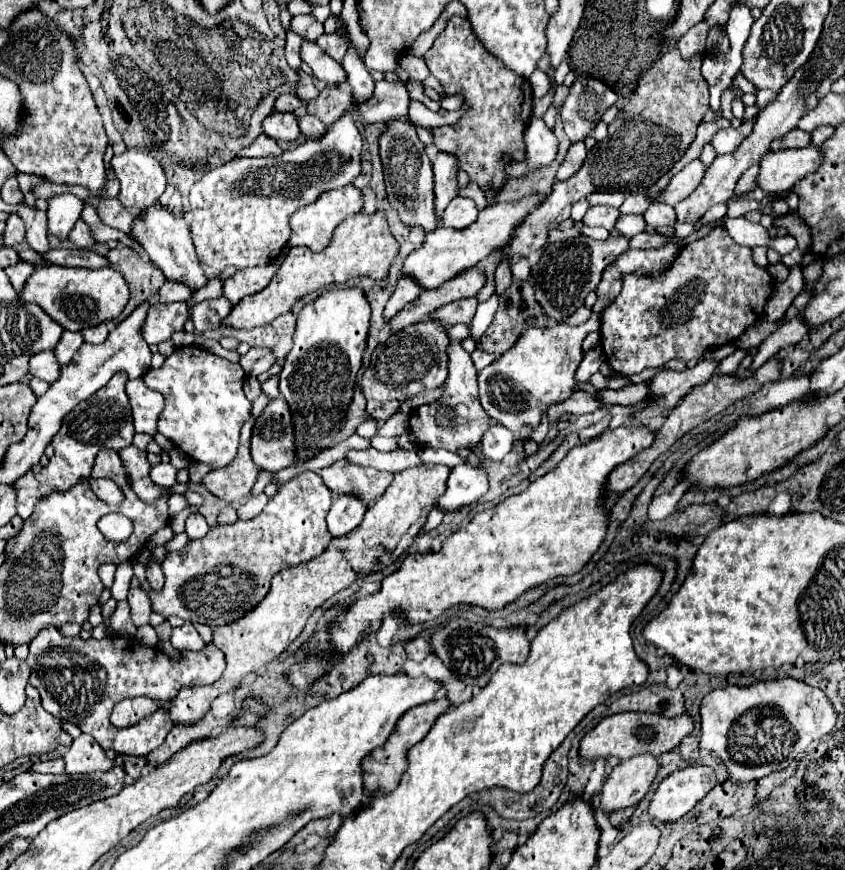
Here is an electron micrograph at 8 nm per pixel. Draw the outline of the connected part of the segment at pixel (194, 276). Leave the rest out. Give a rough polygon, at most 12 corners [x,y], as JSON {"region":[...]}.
{"region":[[160,204],[132,236],[166,280],[192,292],[208,278],[190,228]]}

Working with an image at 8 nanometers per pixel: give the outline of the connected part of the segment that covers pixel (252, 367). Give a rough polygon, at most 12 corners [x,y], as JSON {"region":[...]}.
{"region":[[250,348],[240,356],[246,376],[258,376],[274,364],[272,352]]}

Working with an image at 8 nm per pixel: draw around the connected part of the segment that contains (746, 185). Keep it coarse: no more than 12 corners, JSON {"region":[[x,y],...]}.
{"region":[[754,164],[742,174],[734,188],[736,196],[752,192],[760,166]]}

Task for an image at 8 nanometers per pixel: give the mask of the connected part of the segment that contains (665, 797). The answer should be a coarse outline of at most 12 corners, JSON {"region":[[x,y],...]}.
{"region":[[688,766],[656,788],[648,814],[672,822],[716,784],[710,766]]}

